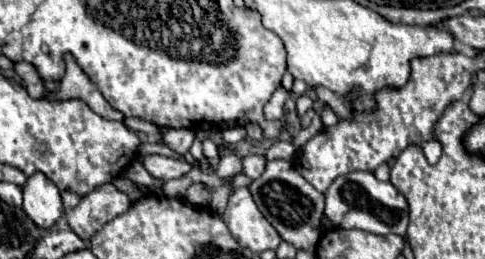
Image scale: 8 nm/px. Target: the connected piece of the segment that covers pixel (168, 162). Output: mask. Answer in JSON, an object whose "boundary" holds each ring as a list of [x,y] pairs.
{"boundary":[[[144,154],[144,156],[140,156],[140,162],[154,178],[164,180],[164,182],[172,180],[172,178],[180,178],[192,168],[188,162],[178,162],[174,158],[166,158],[160,154]]]}

